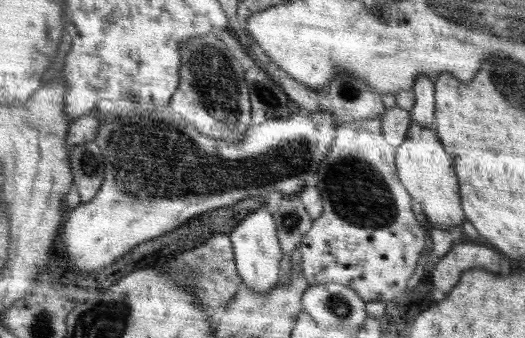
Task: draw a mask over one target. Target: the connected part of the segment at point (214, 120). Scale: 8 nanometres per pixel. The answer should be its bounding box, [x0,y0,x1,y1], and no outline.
[167,34,252,144]

